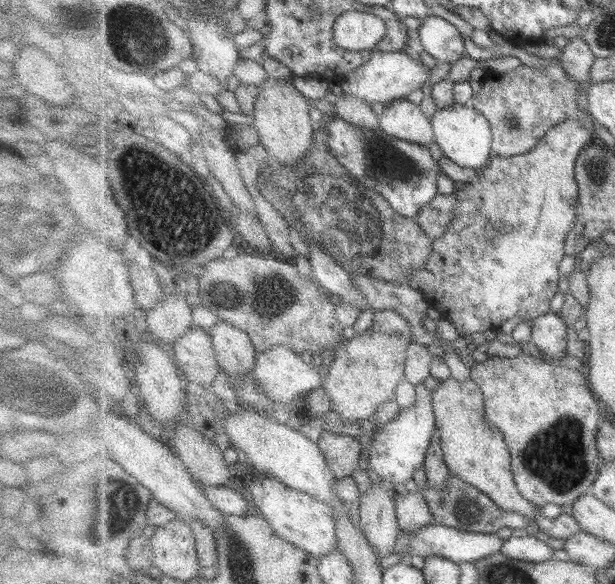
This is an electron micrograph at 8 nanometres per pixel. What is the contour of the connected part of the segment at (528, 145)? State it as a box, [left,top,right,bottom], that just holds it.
[466,64,580,157]

